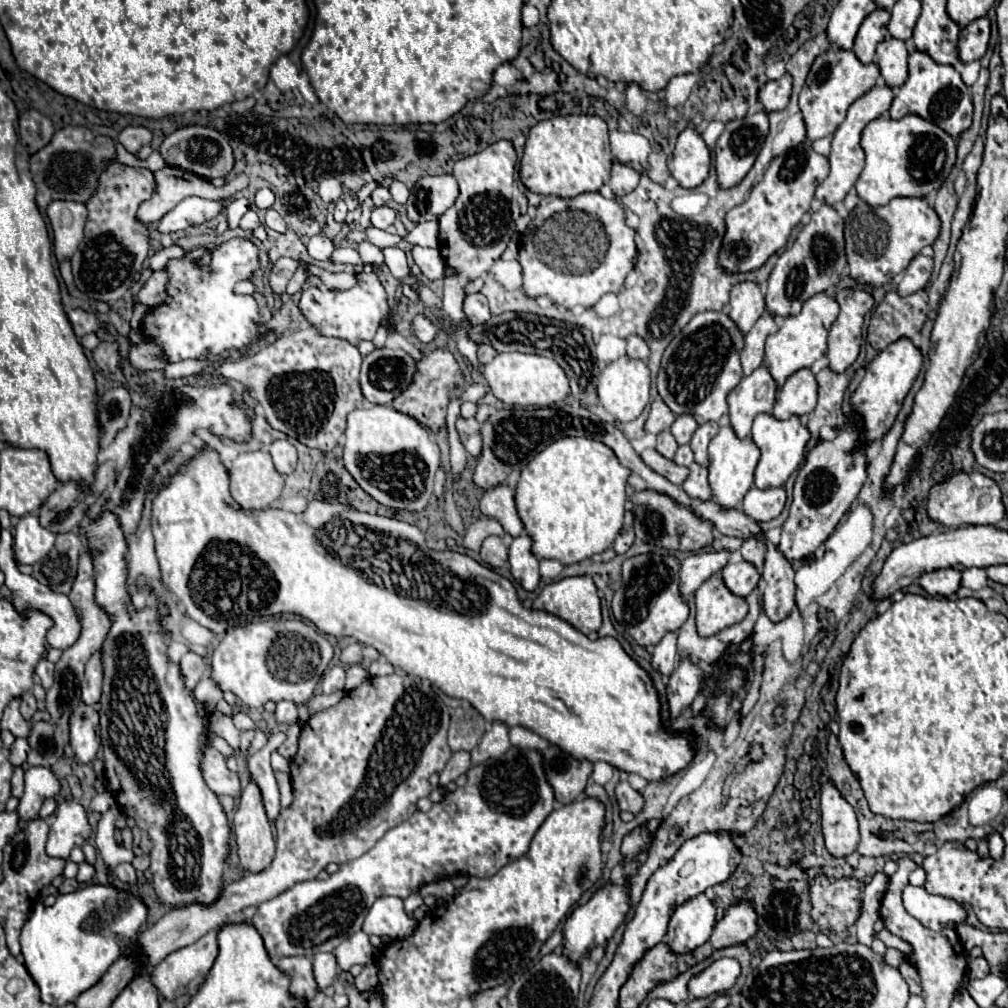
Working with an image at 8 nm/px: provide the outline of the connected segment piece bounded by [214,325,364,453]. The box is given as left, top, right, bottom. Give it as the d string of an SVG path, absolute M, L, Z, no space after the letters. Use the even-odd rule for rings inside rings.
M310 325L278 337L252 357L216 367L214 375L240 381L250 391L250 397L260 403L266 421L274 429L312 449L328 453L346 431L348 411L364 405L358 381L360 363L362 355L354 345L342 339L324 337Z

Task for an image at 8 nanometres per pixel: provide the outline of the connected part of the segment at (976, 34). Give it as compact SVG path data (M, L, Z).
M988 17L974 19L970 25L960 29L960 61L968 63L974 59L982 59L986 49L988 49L988 39L990 39L990 21Z

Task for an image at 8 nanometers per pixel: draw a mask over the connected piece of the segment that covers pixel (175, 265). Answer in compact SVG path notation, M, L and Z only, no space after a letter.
M230 239L214 249L212 263L198 267L192 259L204 249L194 249L186 259L168 261L168 297L162 305L148 311L142 323L146 339L162 345L168 361L216 357L224 349L242 349L250 345L258 331L258 305L254 297L234 295L234 283L250 279L258 269L258 253L250 241Z

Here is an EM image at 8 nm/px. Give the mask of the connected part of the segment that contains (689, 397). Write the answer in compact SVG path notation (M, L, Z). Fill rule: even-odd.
M704 311L694 315L694 319L690 319L690 323L670 341L662 355L662 367L658 371L660 397L676 415L690 413L700 425L720 421L720 417L728 415L728 393L742 379L742 347L744 335L726 313Z

